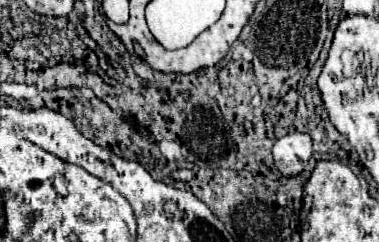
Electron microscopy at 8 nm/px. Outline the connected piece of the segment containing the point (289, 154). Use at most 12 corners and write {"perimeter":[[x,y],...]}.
{"perimeter":[[287,133],[273,145],[283,177],[299,175],[311,157],[307,133]]}

